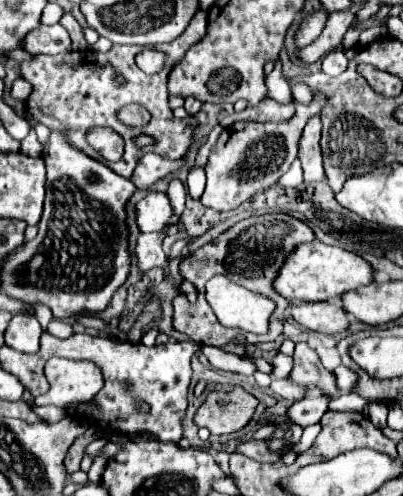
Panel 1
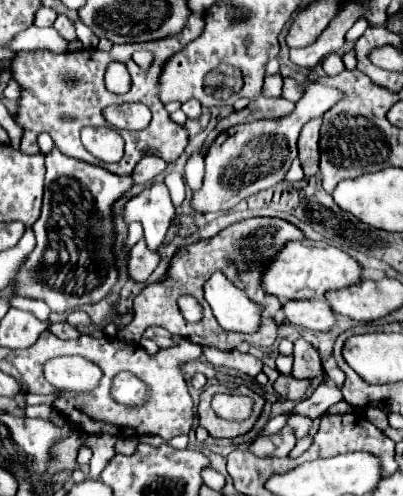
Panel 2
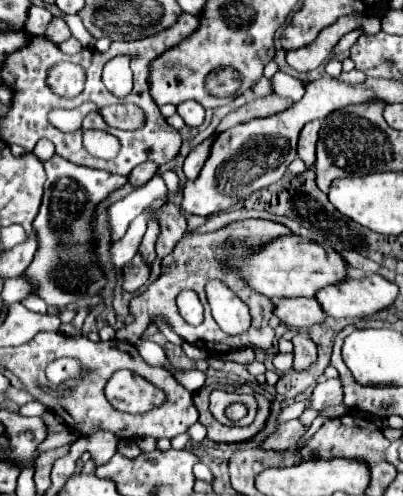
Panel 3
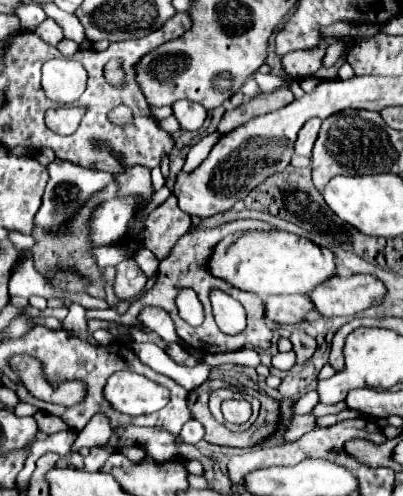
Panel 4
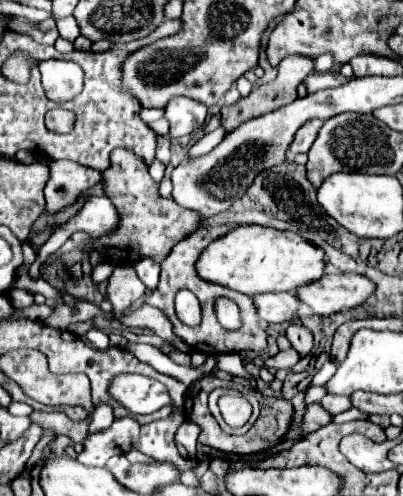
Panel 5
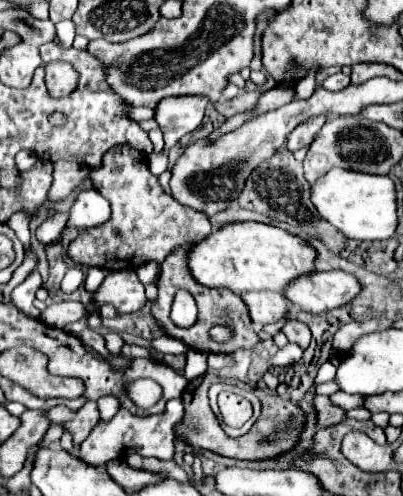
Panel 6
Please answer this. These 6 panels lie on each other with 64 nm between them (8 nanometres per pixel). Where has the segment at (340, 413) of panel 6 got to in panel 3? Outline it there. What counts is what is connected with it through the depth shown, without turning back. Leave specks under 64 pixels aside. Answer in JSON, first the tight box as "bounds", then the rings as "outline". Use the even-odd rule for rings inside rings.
{"bounds":[262,420,308,452],"outline":[[[288,420],[284,422],[276,434],[272,434],[262,450],[276,450],[276,452],[282,452],[282,450],[288,450],[292,448],[304,434],[308,432],[308,426],[304,426],[300,420]]]}

